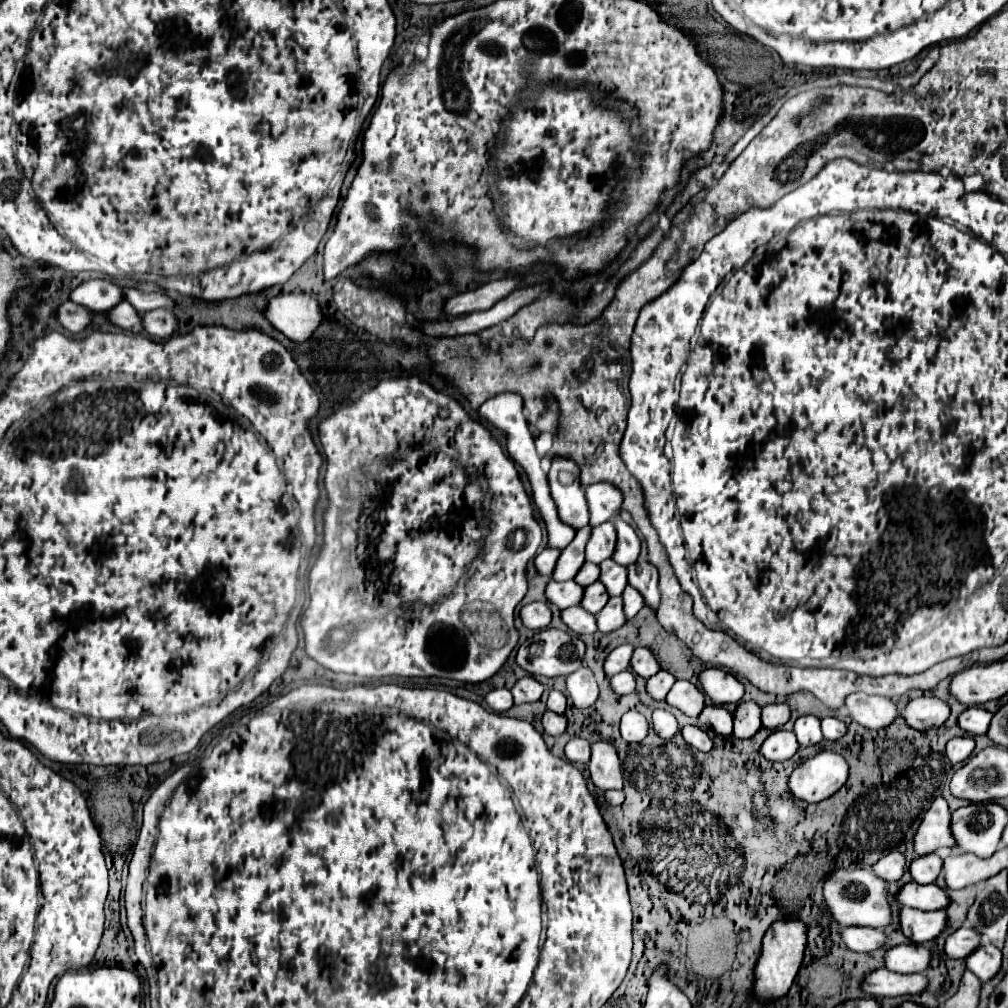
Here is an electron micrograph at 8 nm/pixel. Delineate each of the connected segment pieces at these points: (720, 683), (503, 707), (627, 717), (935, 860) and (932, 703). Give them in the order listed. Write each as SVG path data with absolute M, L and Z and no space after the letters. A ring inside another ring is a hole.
M708 668L700 674L702 690L714 700L714 704L740 702L744 696L744 684L728 670Z
M502 688L502 690L492 690L492 692L488 692L488 694L486 694L486 704L488 704L494 712L502 714L502 712L506 712L506 710L510 710L510 708L514 706L514 700L512 700L510 690Z
M626 712L620 722L620 732L626 742L642 742L648 734L648 720L640 712Z
M928 854L928 856L916 858L916 860L912 862L912 866L910 866L912 878L914 878L918 884L936 882L940 870L942 870L942 858L940 858L938 854Z
M920 696L908 702L904 710L904 720L916 730L940 728L950 716L948 702L934 696Z

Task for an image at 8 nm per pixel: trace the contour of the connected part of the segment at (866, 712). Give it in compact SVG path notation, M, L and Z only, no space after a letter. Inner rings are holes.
M850 694L850 698L846 698L846 706L850 716L862 724L864 728L872 728L872 730L880 730L890 726L896 716L896 702L886 698L886 696L870 696L870 694Z

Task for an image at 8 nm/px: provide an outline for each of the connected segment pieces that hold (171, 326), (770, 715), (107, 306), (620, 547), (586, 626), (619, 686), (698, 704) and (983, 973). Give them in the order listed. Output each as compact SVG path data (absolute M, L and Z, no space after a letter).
M160 308L144 314L144 332L152 338L168 338L178 330L178 318L172 310Z
M778 702L762 708L762 724L766 728L780 728L788 720L790 720L790 706L786 702Z
M90 280L78 286L70 294L70 300L90 306L94 312L110 312L120 302L124 302L124 292L110 280Z
M618 520L614 526L616 526L616 532L618 532L618 544L616 544L616 552L614 552L612 560L622 564L622 566L630 566L638 560L640 538L634 532L634 528L628 526L624 520Z
M574 606L570 610L564 610L562 620L576 634L594 634L598 630L596 618L590 612L586 612L582 606Z
M624 670L616 676L612 676L612 688L616 694L630 694L636 690L636 680L630 670Z
M676 680L670 694L666 696L666 702L670 706L682 710L686 716L692 716L692 718L696 718L702 712L702 708L706 706L704 692L688 680Z
M982 944L974 954L970 954L970 958L966 958L966 966L968 970L972 970L982 982L992 980L1002 966L1002 952L996 946L990 944Z

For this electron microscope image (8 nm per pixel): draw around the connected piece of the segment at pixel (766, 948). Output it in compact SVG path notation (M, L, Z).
M778 920L768 928L764 942L762 942L762 956L758 958L756 970L754 970L756 998L772 1000L772 998L780 998L782 994L786 994L790 990L790 986L798 974L798 968L802 964L806 942L808 942L808 928L800 920Z

